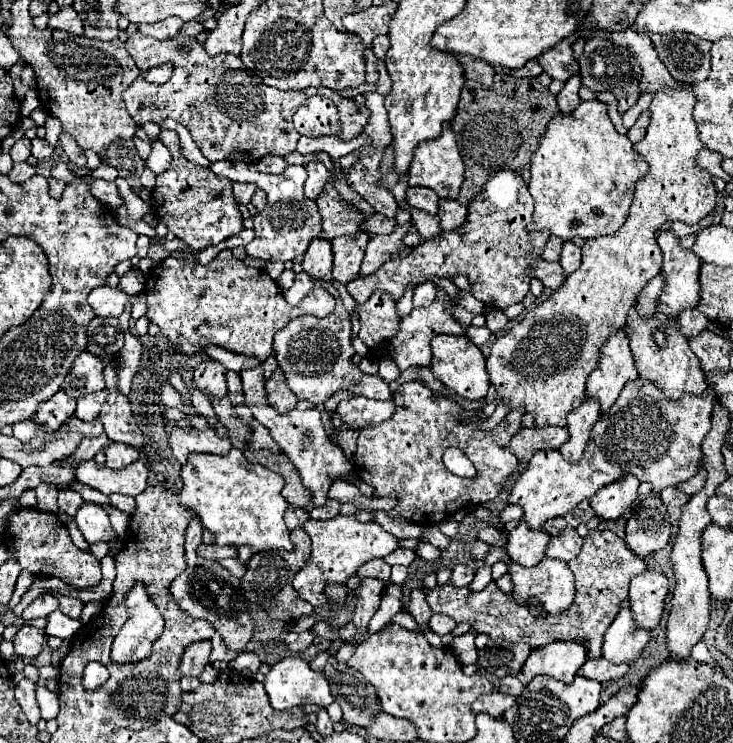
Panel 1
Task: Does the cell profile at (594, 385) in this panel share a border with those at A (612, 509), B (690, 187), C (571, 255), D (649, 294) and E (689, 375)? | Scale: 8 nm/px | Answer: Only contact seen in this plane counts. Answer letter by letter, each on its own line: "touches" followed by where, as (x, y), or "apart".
A: apart
B: touches (599, 357)
C: apart
D: apart
E: touches (631, 351)

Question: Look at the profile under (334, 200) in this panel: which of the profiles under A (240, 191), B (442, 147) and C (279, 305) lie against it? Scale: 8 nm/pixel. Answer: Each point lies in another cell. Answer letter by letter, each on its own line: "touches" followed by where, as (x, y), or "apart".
A: apart
B: apart
C: apart

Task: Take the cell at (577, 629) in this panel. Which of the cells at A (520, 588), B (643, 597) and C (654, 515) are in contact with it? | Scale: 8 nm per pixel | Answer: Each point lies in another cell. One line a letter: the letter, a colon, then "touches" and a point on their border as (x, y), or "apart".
A: touches (574, 593)
B: touches (629, 584)
C: touches (632, 550)

